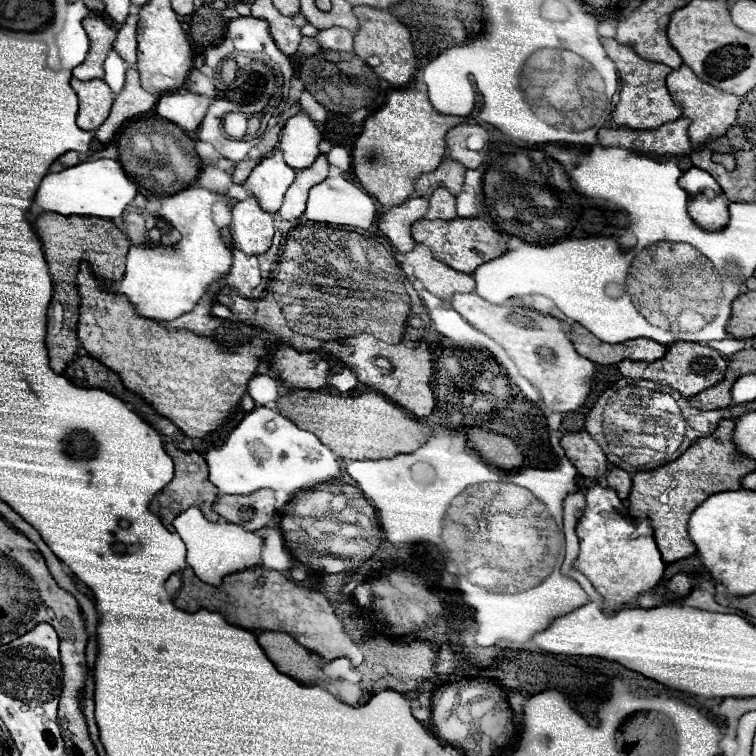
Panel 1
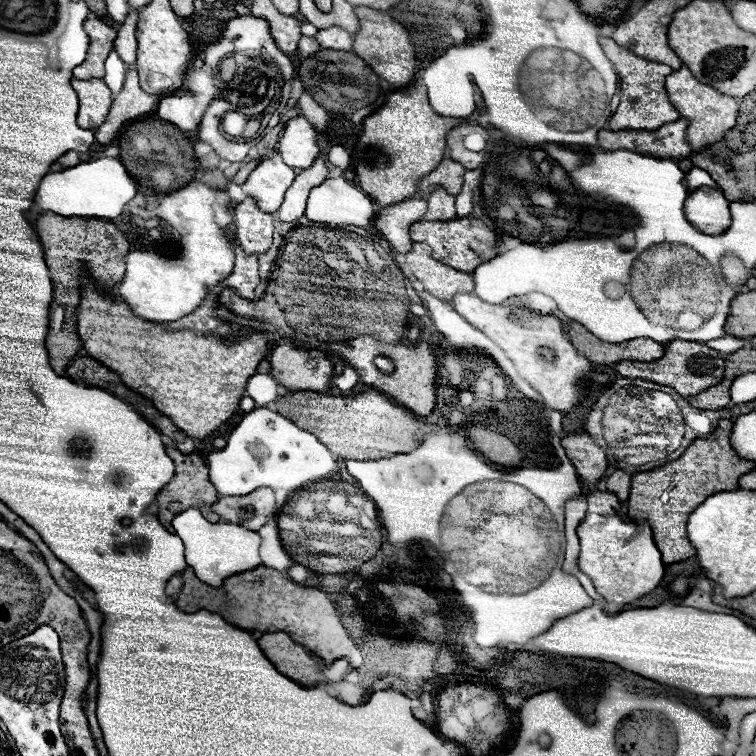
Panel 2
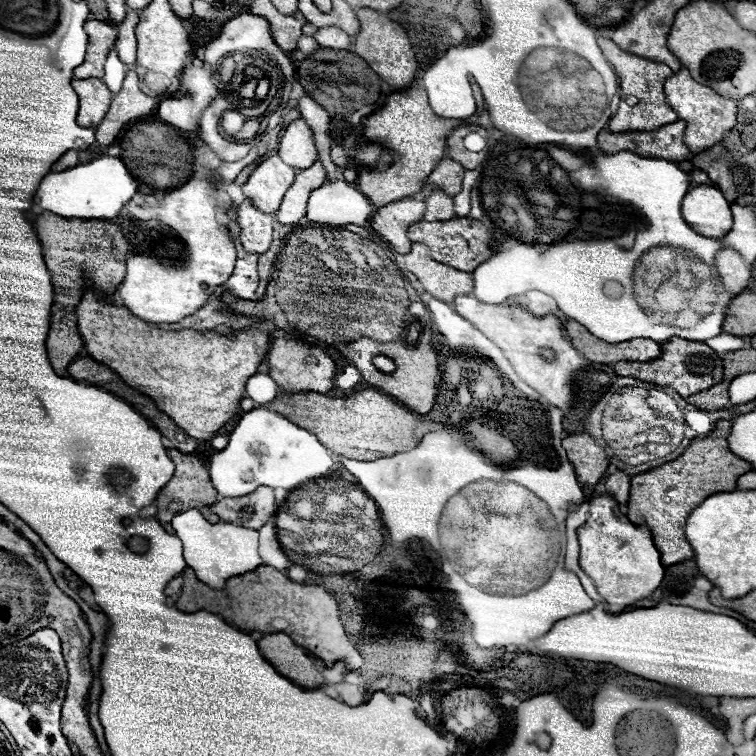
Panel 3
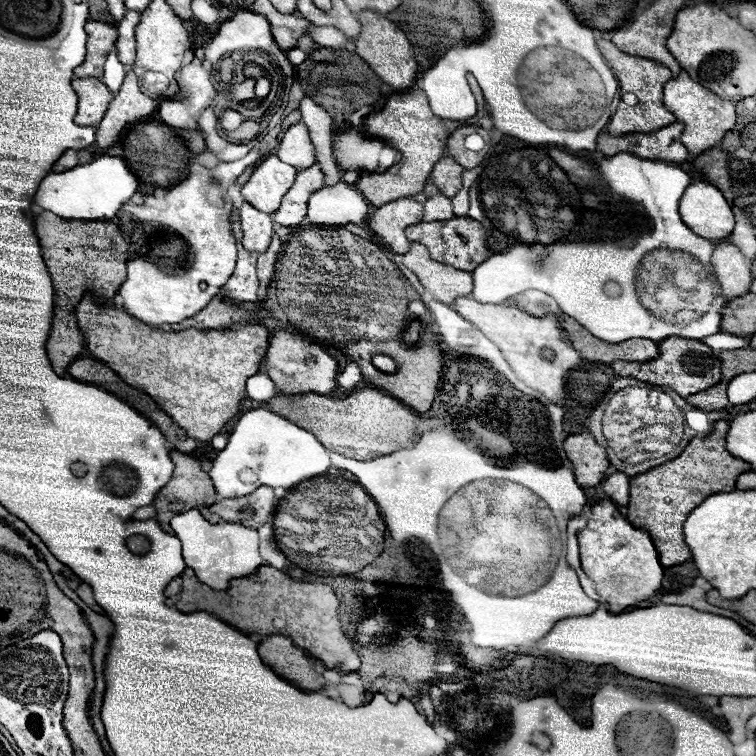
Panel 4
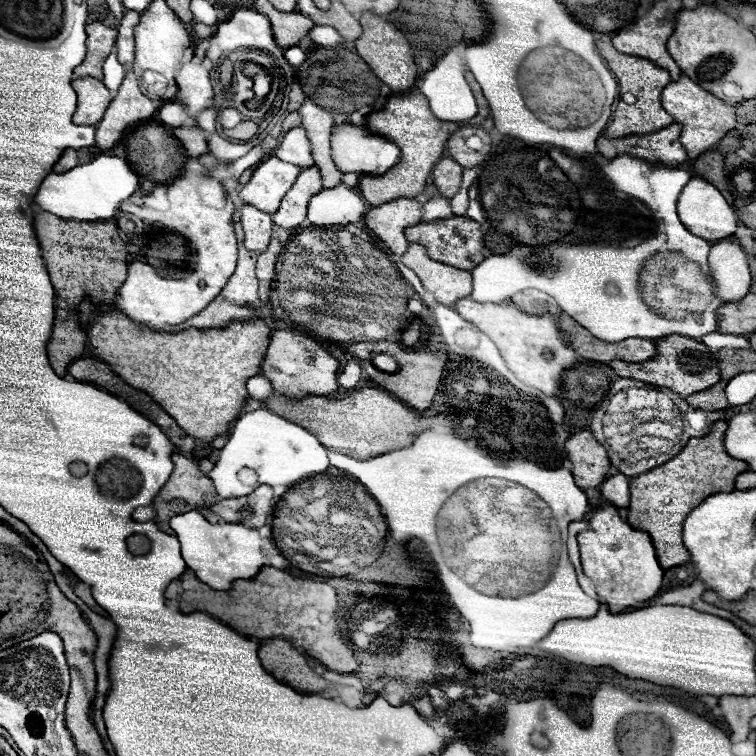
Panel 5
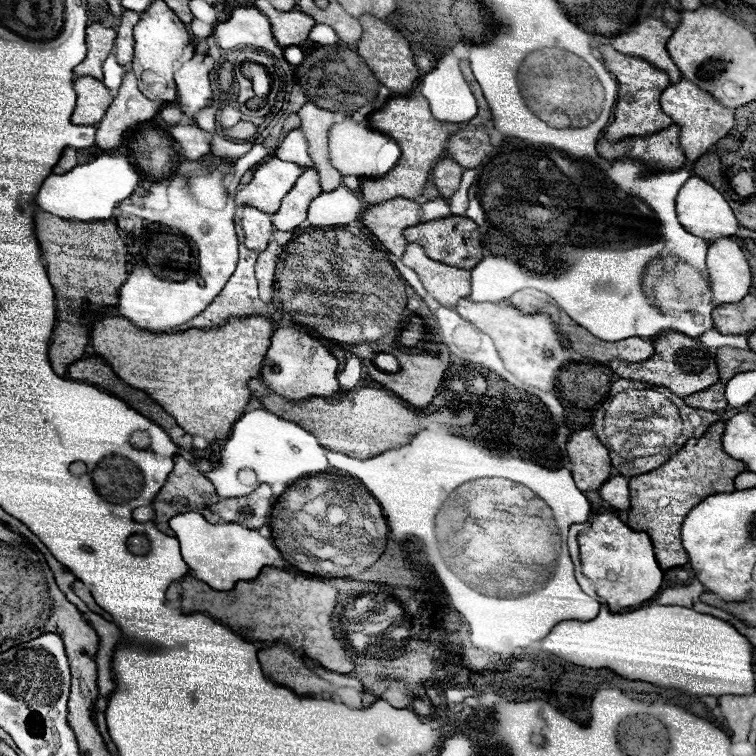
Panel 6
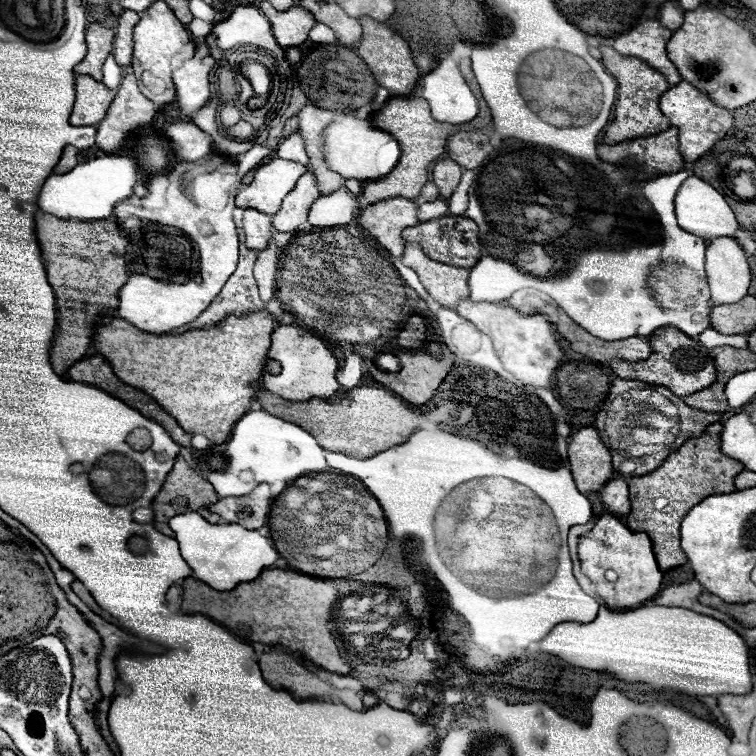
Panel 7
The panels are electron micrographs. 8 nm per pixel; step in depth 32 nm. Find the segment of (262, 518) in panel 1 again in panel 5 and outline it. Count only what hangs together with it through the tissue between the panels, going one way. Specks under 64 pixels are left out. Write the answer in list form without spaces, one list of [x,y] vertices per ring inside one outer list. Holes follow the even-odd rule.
[[[260,486],[248,496],[220,500],[210,510],[222,516],[224,522],[242,524],[248,528],[260,528],[268,522],[274,510],[274,494],[270,486]]]

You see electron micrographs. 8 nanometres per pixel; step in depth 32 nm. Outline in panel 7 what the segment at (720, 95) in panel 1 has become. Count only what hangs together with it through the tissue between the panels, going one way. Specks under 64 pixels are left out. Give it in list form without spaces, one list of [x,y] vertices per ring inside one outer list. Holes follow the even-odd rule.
[[[686,80],[668,88],[668,92],[660,98],[660,110],[670,118],[672,126],[678,128],[680,152],[686,162],[694,162],[696,158],[706,154],[718,140],[722,140],[728,134],[728,130],[734,124],[730,110],[716,106],[704,92],[700,92]]]

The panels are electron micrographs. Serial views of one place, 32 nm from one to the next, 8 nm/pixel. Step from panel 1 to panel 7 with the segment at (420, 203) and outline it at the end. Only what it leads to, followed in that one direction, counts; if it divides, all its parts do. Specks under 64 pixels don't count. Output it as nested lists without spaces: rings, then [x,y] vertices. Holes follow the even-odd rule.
[[[390,198],[386,202],[378,202],[378,204],[368,204],[366,208],[362,208],[358,222],[394,256],[402,256],[404,252],[404,244],[406,240],[402,238],[402,230],[408,226],[416,226],[418,224],[418,204],[414,200],[408,198]]]

